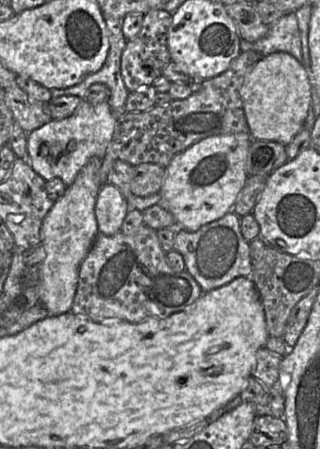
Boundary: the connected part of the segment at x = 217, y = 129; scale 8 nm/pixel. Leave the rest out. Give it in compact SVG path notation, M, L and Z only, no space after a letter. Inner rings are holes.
M241 51L225 72L203 81L201 89L186 99L173 100L168 105L156 105L143 112L126 112L120 116L103 158L101 185L108 182L108 173L115 160L125 161L132 166L153 163L166 167L175 155L206 137L234 133L250 135L241 89L246 75L262 57L256 51Z

